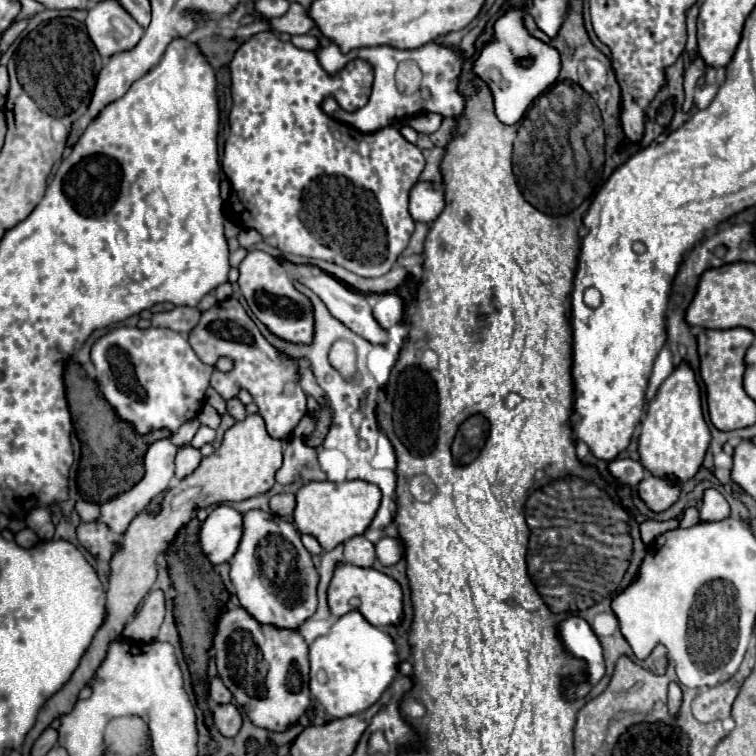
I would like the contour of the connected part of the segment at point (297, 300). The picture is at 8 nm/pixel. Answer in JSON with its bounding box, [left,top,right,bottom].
[239,250,313,344]

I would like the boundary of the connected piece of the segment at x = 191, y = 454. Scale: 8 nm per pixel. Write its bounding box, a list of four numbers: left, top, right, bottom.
[175,446,203,480]

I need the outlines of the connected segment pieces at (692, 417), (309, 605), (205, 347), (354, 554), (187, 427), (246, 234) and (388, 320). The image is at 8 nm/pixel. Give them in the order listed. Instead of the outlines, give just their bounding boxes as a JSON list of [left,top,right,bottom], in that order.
[[639,364,711,482],[231,510,317,630],[187,298,307,440],[345,536,375,568],[171,418,201,444],[237,230,261,249],[373,294,403,330]]

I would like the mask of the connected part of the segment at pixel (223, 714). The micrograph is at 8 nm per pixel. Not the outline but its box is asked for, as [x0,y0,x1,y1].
[213,704,241,736]

